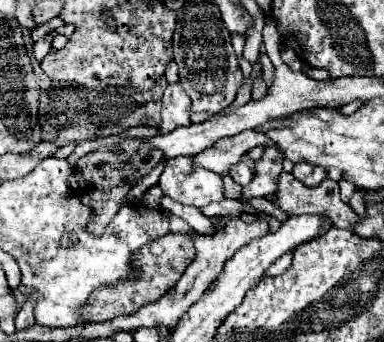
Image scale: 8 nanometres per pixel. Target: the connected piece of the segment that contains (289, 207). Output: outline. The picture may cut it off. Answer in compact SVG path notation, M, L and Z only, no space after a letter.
M281 172L277 184L279 188L275 192L277 196L275 206L285 210L287 214L321 212L333 220L333 226L347 230L353 230L361 220L353 212L353 208L339 198L339 184L331 178L327 178L317 188L309 188L303 186L299 180L295 180L293 174Z

